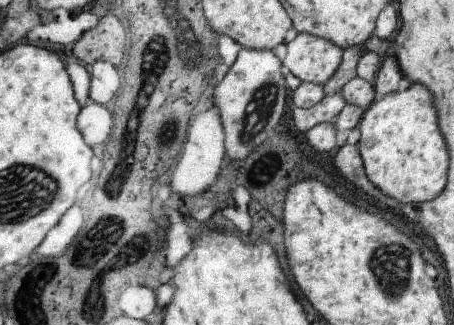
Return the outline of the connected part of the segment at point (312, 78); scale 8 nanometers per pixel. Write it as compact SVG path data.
M300 33L288 44L283 65L301 82L324 85L340 68L344 52L334 42Z

